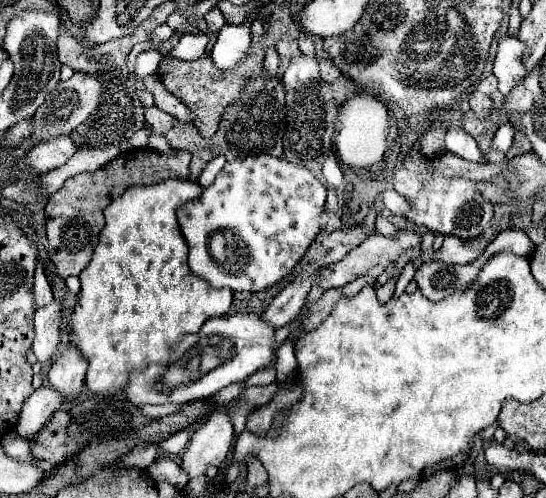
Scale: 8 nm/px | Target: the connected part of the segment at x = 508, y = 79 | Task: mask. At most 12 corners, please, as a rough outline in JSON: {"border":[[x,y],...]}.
{"border":[[516,37],[498,43],[494,75],[502,95],[518,85],[526,71],[526,47]]}

